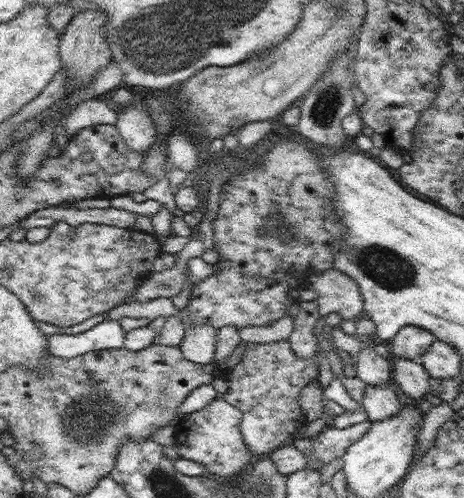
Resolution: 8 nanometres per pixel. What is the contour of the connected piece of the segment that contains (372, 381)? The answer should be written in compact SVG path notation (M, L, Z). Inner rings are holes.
M368 343L360 349L357 363L354 364L356 377L367 385L388 385L390 374L393 374L392 365L387 357L376 352L375 345Z

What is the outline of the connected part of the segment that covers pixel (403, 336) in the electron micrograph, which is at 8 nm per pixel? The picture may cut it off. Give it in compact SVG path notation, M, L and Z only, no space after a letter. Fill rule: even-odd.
M406 325L402 327L389 344L399 358L418 360L430 348L435 336L423 328Z

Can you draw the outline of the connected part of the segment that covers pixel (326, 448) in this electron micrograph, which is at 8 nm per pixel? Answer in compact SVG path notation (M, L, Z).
M365 420L345 429L338 429L331 424L312 439L313 455L326 466L334 458L341 458L345 449L358 442L370 428L371 421Z

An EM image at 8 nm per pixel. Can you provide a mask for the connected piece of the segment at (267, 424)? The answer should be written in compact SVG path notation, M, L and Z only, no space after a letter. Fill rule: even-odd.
M288 339L266 344L244 343L244 353L241 361L225 374L229 388L223 398L242 411L241 433L243 434L243 440L256 459L267 457L270 452L278 447L282 447L288 440L296 437L296 432L307 423L299 398L303 387L317 380L319 373L318 364L319 360L317 357L303 359L296 356Z

